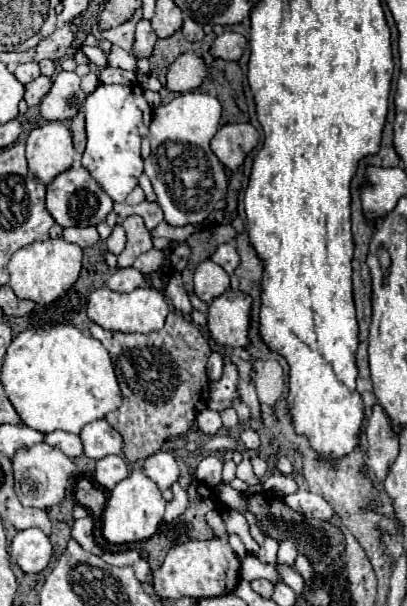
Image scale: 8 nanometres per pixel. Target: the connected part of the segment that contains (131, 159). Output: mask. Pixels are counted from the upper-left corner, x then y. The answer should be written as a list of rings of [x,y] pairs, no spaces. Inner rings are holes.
[[[98,85],[92,95],[84,101],[84,115],[86,115],[86,133],[88,143],[82,155],[82,165],[92,173],[92,177],[100,183],[100,187],[114,199],[124,201],[126,195],[138,185],[138,177],[142,175],[142,157],[140,157],[140,143],[142,137],[148,135],[148,127],[152,121],[152,109],[144,99],[144,89],[140,85]]]

